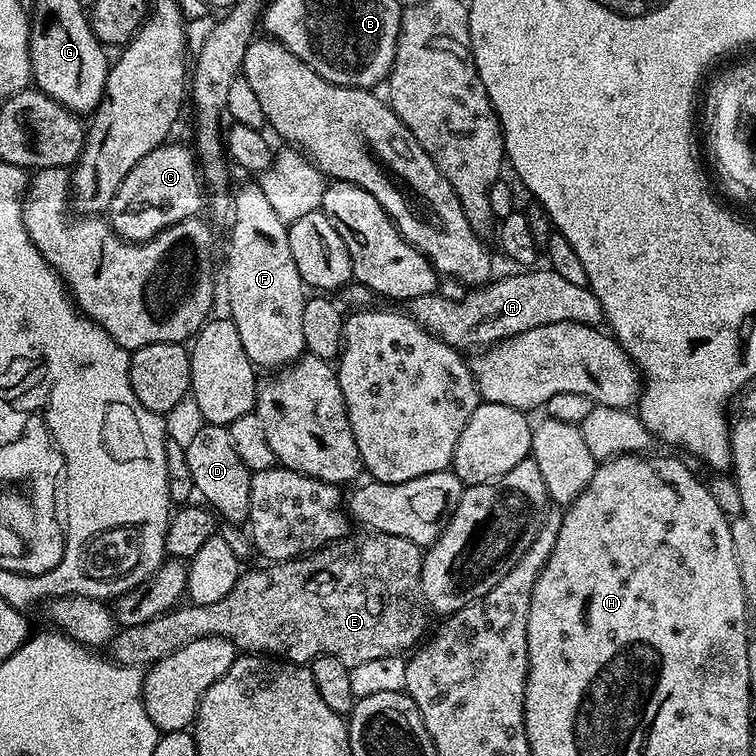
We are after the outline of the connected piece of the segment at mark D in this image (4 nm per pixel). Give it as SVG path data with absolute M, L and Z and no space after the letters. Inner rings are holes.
M201 423L200 429L184 444L186 463L190 465L192 487L199 499L216 513L221 521L243 525L250 514L250 478L252 473L238 458L234 442L223 424ZM204 499L204 500L203 500Z

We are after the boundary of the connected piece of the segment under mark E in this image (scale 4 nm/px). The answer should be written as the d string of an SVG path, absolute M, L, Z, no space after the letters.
M371 530L361 532L361 536L343 536L341 540L334 540L306 556L272 562L264 566L268 568L256 568L253 572L245 571L237 578L233 589L213 604L188 602L150 622L120 628L110 645L111 659L125 668L143 669L174 654L174 650L207 636L226 638L244 654L267 654L285 662L303 665L319 656L332 655L351 666L370 662L373 658L399 656L415 649L425 639L424 627L428 624L420 594L422 548L409 538L394 534Z

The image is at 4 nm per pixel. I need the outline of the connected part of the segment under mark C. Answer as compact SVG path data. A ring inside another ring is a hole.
M165 142L150 150L118 186L106 219L123 240L139 242L154 238L162 230L197 215L206 204L206 188L193 149L184 144Z

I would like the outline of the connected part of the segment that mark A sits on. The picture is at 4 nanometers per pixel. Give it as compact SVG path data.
M547 266L516 270L513 276L493 279L469 292L472 293L461 300L447 300L441 294L419 296L407 305L407 315L457 350L491 348L506 338L534 330L536 326L550 326L554 322L578 322L593 326L605 323L604 311L591 288L574 286Z

